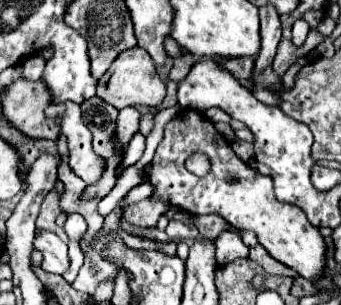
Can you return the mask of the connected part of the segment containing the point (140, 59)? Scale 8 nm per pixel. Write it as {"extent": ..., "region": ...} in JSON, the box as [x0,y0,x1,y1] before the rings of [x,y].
{"extent":[97,46,165,108],"region":[[[139,46],[127,50],[125,54],[121,54],[119,58],[115,58],[113,66],[103,74],[103,78],[99,80],[97,86],[97,96],[109,104],[113,104],[115,108],[127,108],[127,106],[159,106],[165,98],[165,84],[159,78],[153,60],[149,58],[147,50],[141,50]]]}

